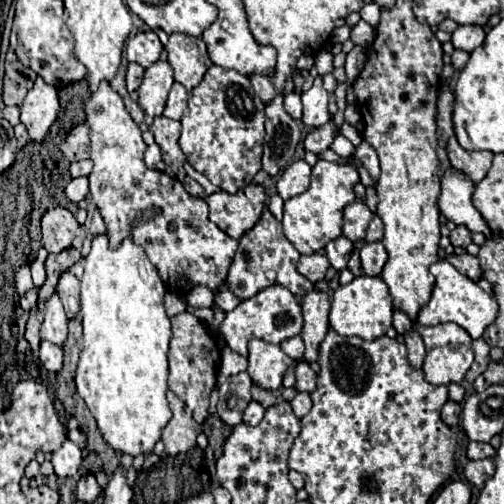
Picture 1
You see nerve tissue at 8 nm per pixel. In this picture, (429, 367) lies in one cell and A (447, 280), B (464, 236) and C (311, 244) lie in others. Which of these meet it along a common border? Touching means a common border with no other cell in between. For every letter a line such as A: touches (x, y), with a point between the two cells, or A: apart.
A: touches (453, 323)
B: apart
C: apart

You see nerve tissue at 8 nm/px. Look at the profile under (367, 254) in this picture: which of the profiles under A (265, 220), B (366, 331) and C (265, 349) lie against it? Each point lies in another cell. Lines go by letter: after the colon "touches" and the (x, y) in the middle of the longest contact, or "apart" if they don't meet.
A: apart
B: touches (371, 275)
C: apart

